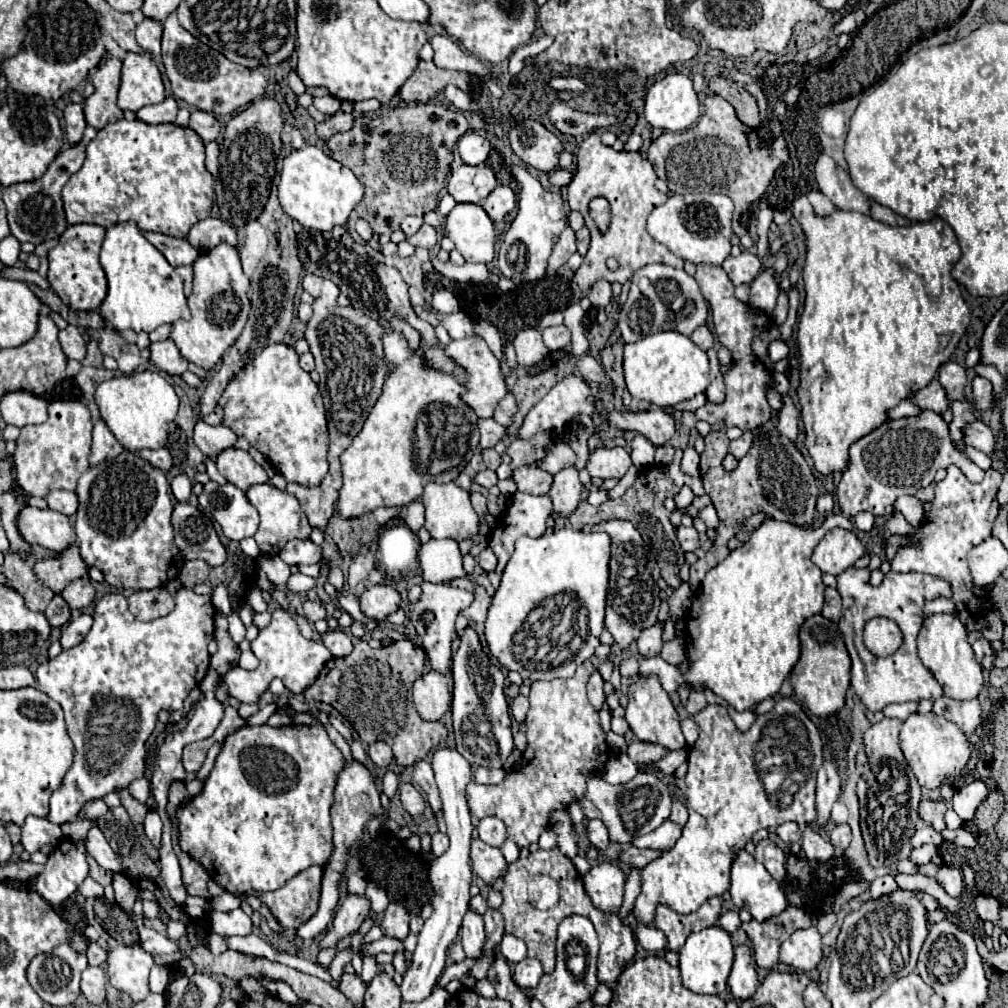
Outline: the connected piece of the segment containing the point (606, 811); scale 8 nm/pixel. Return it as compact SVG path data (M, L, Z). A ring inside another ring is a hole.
M587 772L587 790L583 794L583 812L587 818L599 818L607 824L611 842L629 844L633 838L643 836L669 818L671 794L667 784L653 772L637 772L627 784L609 784L599 772Z

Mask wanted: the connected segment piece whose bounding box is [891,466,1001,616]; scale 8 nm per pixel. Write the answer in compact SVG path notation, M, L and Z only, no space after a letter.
M957 466L947 468L947 476L941 482L935 482L935 496L931 502L923 502L925 510L925 520L913 528L913 534L907 534L905 538L909 540L907 546L897 548L895 558L891 560L891 570L893 572L925 572L933 576L943 576L943 580L951 582L955 588L953 598L939 598L933 602L925 604L925 616L935 614L935 612L947 612L955 614L955 604L965 602L975 604L983 596L983 614L991 610L991 590L993 584L979 588L969 572L967 566L967 552L981 544L987 536L991 536L993 520L997 516L999 504L997 504L997 490L1001 484L1001 472L995 468L985 470L985 480L979 484L971 484L963 472Z

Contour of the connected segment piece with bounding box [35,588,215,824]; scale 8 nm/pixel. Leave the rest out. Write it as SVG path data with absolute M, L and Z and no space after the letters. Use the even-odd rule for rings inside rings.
M181 588L175 596L175 610L171 614L167 614L165 618L157 618L157 620L151 620L151 622L141 622L137 618L133 618L133 614L127 610L127 600L123 594L105 594L97 606L95 606L95 612L93 612L93 628L89 630L89 634L85 636L85 640L75 646L75 648L69 648L69 650L63 650L57 658L53 660L47 660L45 664L41 664L37 668L37 688L41 692L45 692L47 696L51 696L53 700L57 700L65 712L65 724L67 724L67 732L75 744L75 758L73 758L73 766L67 770L67 774L63 776L59 788L51 794L51 800L49 800L49 820L53 824L65 824L65 822L71 822L79 810L91 802L93 798L103 798L105 794L113 792L113 790L121 790L121 788L127 788L135 778L141 778L145 774L145 756L147 756L147 750L145 750L145 742L147 738L151 736L155 724L157 724L157 714L163 710L167 712L173 712L173 710L181 710L183 708L183 700L187 698L187 694L191 692L193 686L197 686L203 676L207 674L207 668L209 668L209 652L207 652L207 644L209 640L213 638L213 616L215 616L215 606L211 604L211 596L207 594L195 594L191 588Z

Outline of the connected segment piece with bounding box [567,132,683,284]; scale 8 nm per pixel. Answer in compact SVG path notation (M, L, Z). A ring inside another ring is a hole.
M591 132L583 144L577 150L577 170L575 178L567 186L567 202L571 210L579 210L585 218L585 226L591 230L591 246L585 254L585 260L581 268L575 272L575 276L595 276L597 280L607 282L627 282L637 268L643 268L647 264L667 264L673 268L683 268L683 260L679 260L671 250L663 248L659 242L655 242L647 228L645 220L647 216L661 204L667 202L667 194L661 194L655 188L657 174L647 158L643 158L639 152L617 152L609 146L601 144L601 136L597 132ZM593 196L605 196L611 202L613 220L609 224L607 234L599 234L597 224L587 214L587 204ZM607 258L615 258L619 262L619 268L611 272L605 262Z

